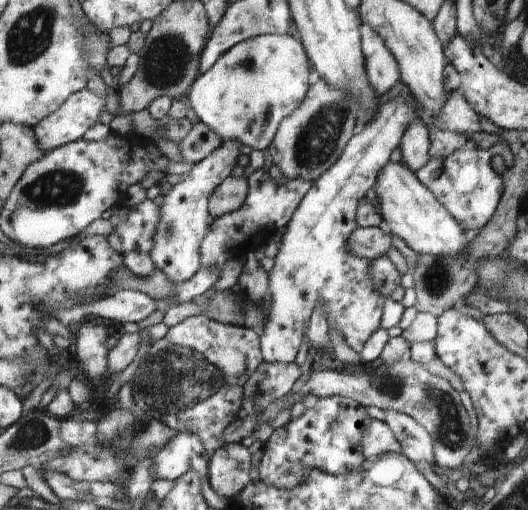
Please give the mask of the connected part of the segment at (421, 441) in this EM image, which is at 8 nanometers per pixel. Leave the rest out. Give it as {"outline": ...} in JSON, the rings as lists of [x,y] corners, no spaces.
{"outline":[[[382,410],[384,412],[384,424],[392,430],[396,436],[402,453],[414,462],[428,462],[434,465],[434,442],[428,430],[420,426],[414,418],[402,412],[394,410]]]}

